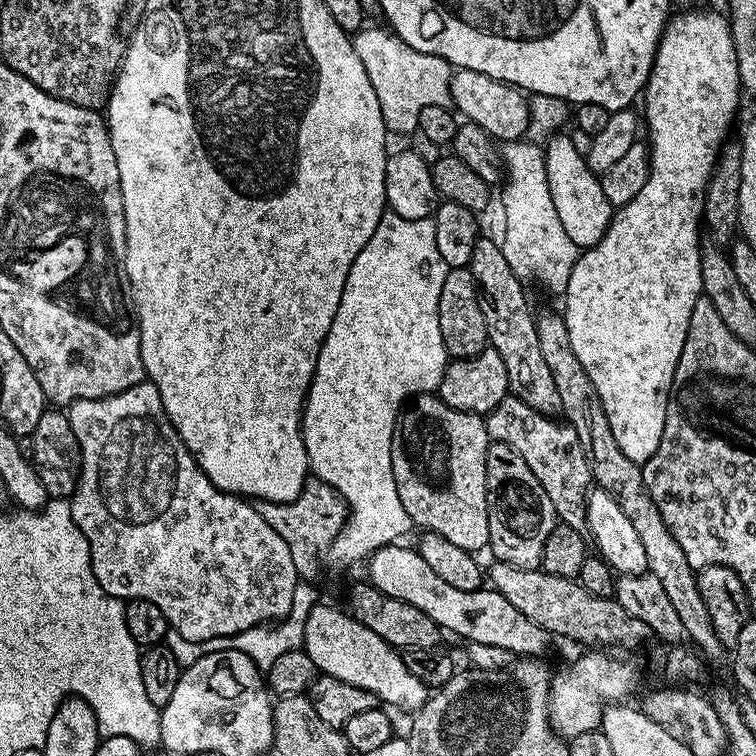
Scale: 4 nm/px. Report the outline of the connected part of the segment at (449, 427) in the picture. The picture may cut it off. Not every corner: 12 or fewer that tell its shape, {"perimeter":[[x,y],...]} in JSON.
{"perimeter":[[414,396],[390,446],[417,529],[488,548],[485,417]]}

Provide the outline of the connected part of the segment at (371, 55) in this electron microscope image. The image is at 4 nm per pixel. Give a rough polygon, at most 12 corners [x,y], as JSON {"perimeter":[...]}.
{"perimeter":[[389,29],[353,35],[389,135],[451,107],[453,66]]}

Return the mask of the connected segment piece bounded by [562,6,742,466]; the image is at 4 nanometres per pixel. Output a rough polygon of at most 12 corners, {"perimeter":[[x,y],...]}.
{"perimeter":[[729,17],[669,19],[652,169],[562,315],[622,454],[662,442],[740,108]]}

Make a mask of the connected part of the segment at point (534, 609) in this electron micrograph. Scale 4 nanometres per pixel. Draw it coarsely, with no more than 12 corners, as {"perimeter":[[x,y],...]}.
{"perimeter":[[496,562],[491,587],[553,637],[596,650],[653,635],[576,578]]}

